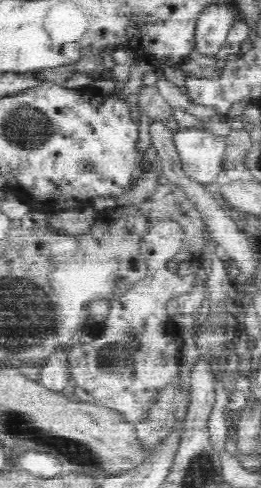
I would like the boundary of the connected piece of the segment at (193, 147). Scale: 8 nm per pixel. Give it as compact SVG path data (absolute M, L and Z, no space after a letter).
M175 128L174 138L184 171L209 185L225 179L228 140L203 128Z

